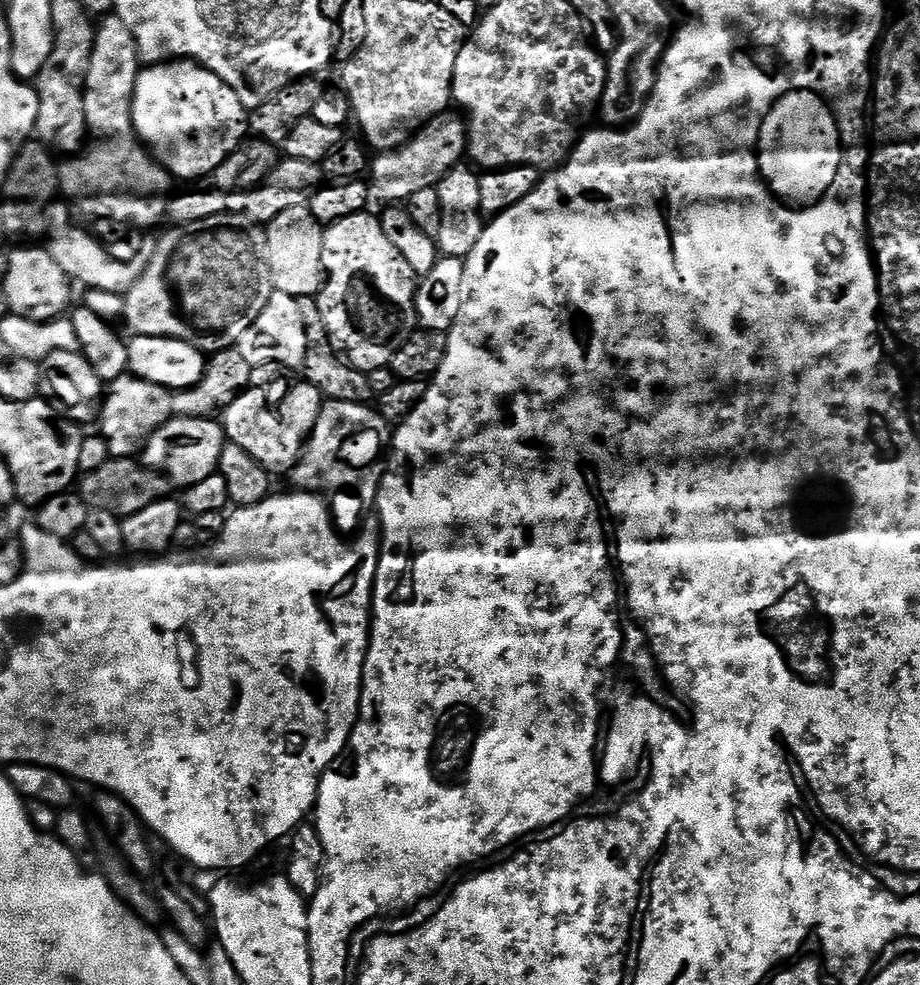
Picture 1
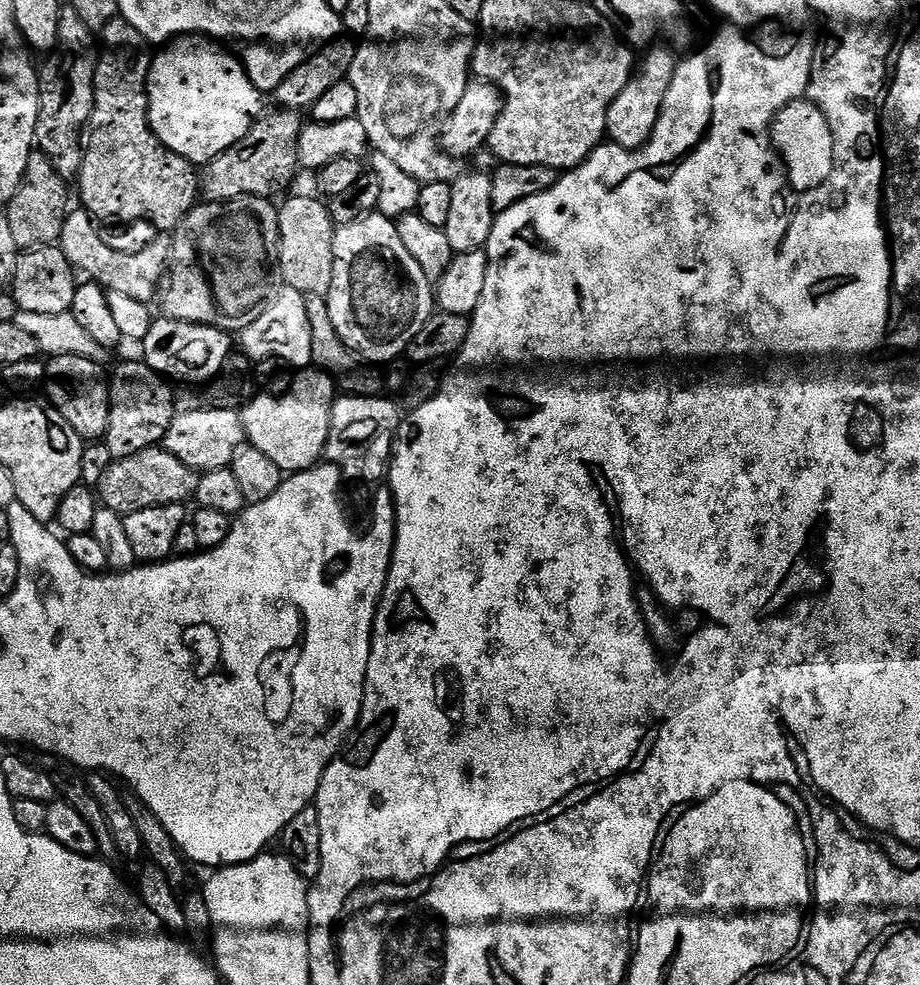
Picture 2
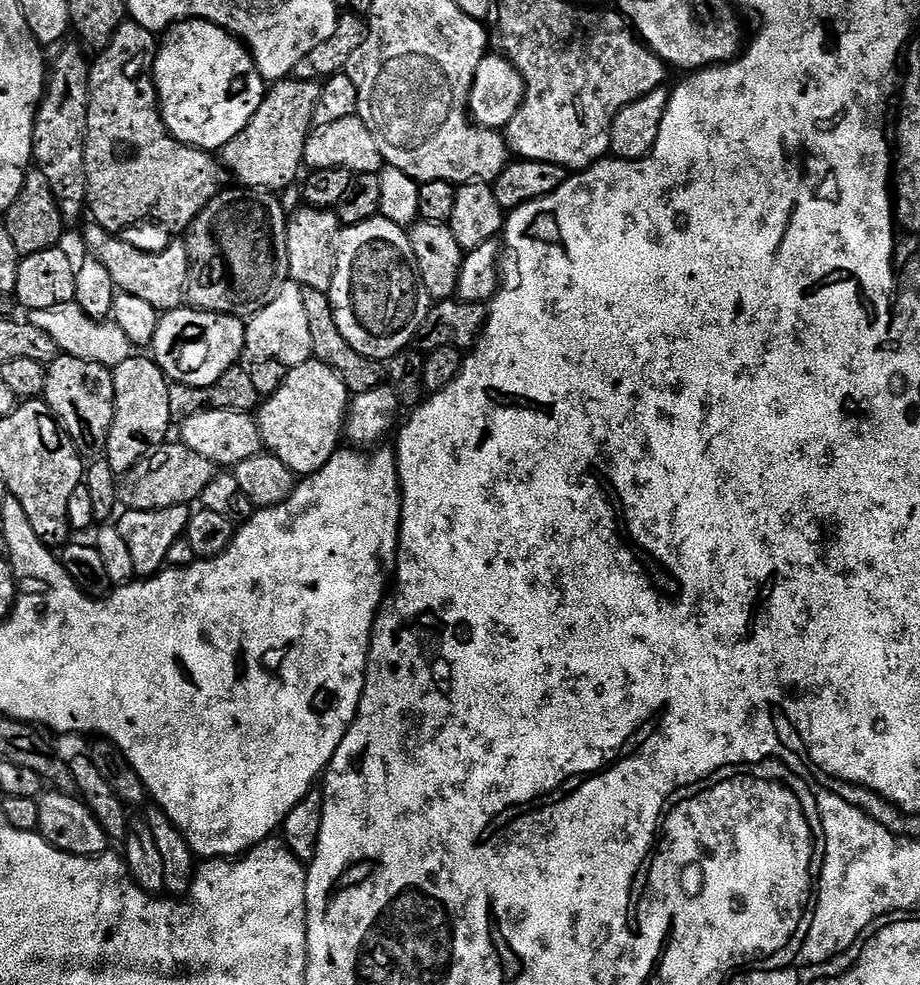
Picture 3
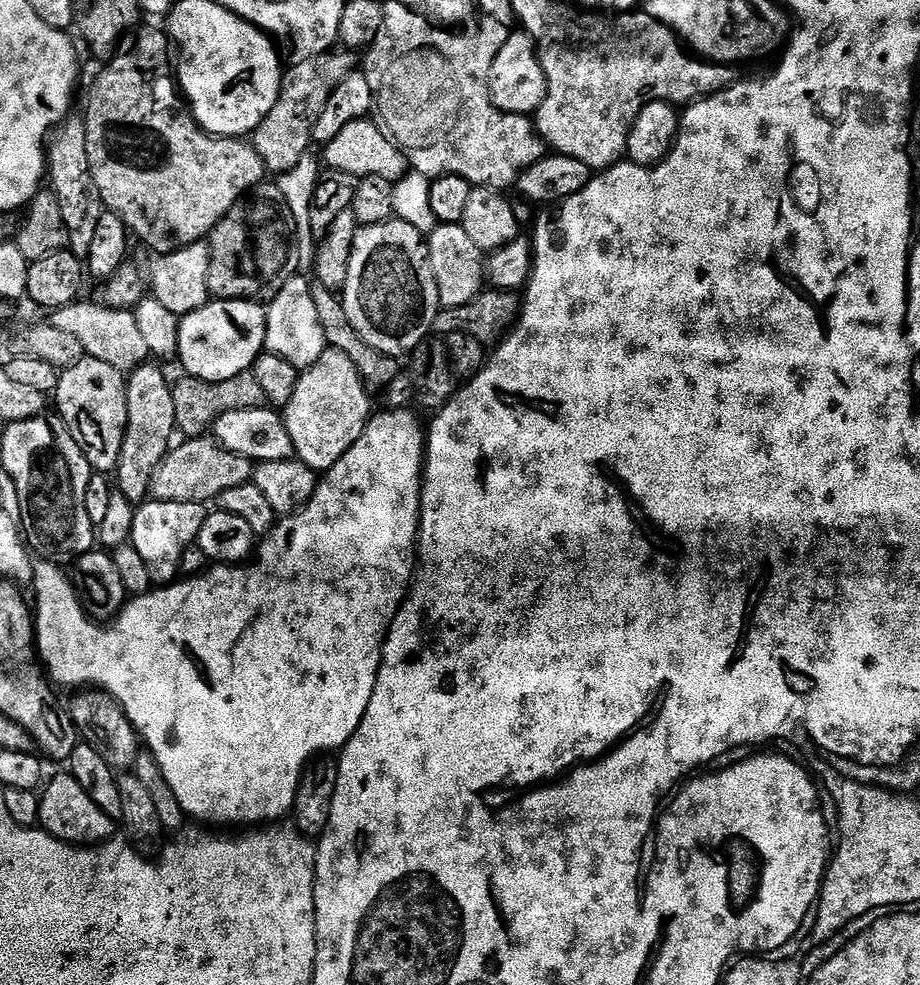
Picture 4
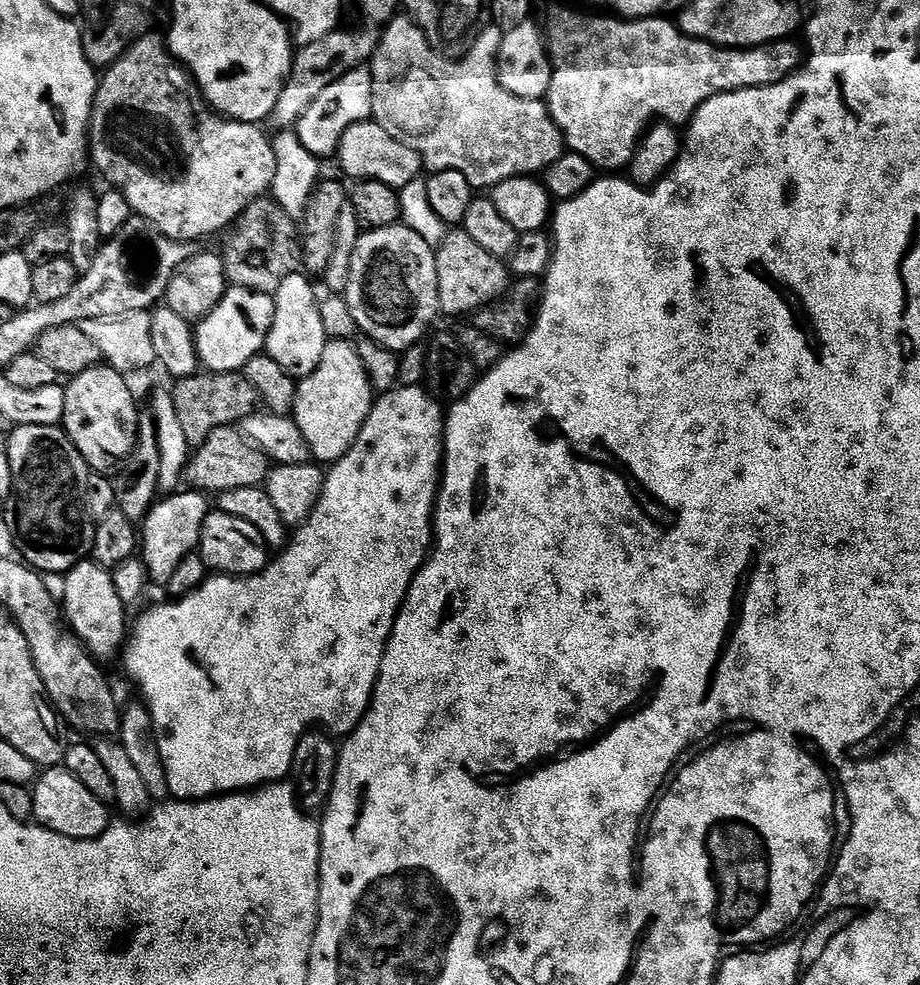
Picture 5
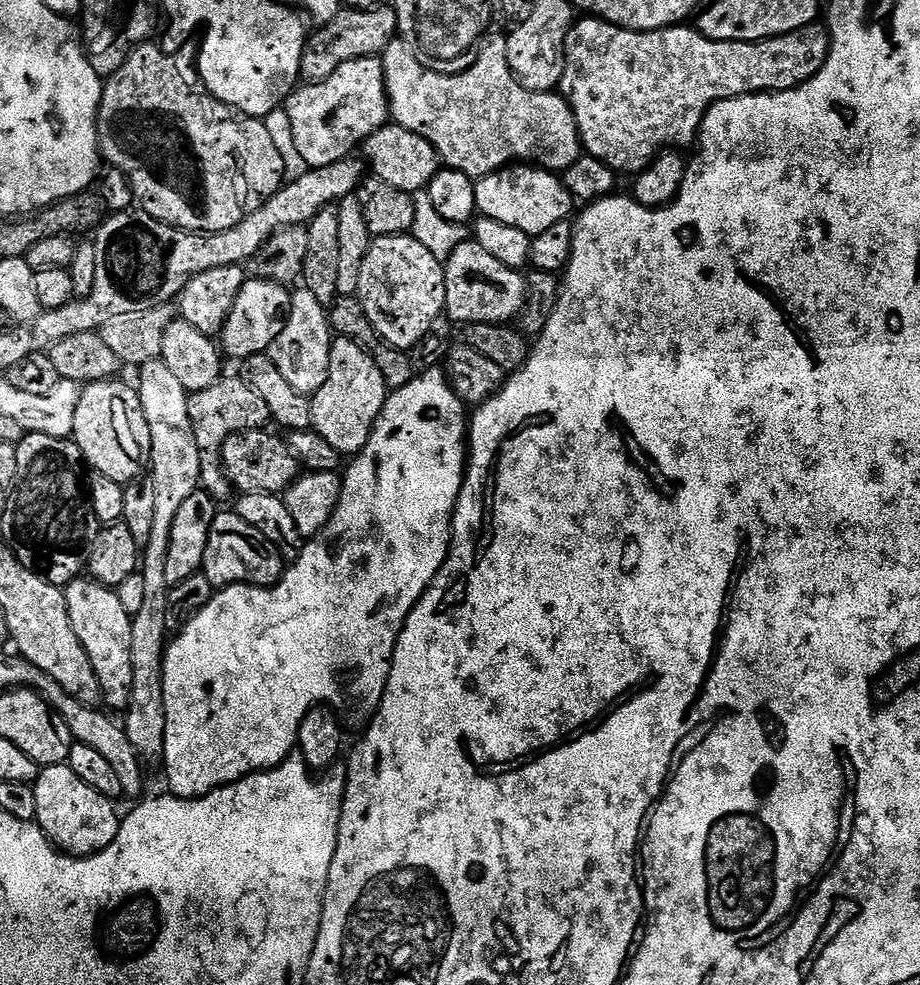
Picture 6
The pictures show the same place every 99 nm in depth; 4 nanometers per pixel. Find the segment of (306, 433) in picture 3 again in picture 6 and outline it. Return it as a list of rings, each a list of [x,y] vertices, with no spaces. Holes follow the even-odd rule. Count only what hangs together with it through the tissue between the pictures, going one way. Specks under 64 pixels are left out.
[[[333,339],[326,382],[322,382],[320,389],[311,397],[312,428],[336,452],[351,458],[366,446],[374,422],[389,395],[388,383],[382,378],[382,370],[378,370],[374,358],[354,342]]]

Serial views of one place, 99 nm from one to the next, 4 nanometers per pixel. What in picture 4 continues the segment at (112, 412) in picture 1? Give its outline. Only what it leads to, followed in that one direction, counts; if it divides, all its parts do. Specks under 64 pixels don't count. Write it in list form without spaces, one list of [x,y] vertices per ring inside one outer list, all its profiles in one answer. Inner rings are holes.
[[[145,362],[140,367],[133,368],[126,376],[128,421],[118,454],[114,479],[116,479],[115,487],[133,506],[149,499],[150,478],[154,470],[158,470],[162,458],[169,452],[173,443],[172,436],[174,437],[176,432],[172,384],[164,377],[163,370],[155,366],[160,367],[155,363]]]

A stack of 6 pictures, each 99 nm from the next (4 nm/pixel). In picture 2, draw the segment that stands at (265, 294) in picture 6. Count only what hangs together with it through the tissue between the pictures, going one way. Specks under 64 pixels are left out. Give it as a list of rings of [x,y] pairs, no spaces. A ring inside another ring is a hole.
[[[160,318],[152,323],[142,341],[142,360],[169,381],[185,380],[188,386],[200,386],[217,379],[225,371],[230,360],[228,351],[232,348],[232,340],[233,337],[220,328]]]

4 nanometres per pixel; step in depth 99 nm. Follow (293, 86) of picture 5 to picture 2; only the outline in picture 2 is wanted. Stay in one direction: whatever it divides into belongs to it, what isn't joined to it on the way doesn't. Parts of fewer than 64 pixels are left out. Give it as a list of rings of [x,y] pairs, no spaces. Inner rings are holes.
[[[275,110],[267,116],[261,115],[251,130],[234,147],[228,148],[218,158],[211,160],[202,172],[202,196],[205,201],[237,200],[243,196],[275,197],[280,184],[288,184],[292,175],[298,172],[298,138],[302,127],[302,116],[291,110]]]

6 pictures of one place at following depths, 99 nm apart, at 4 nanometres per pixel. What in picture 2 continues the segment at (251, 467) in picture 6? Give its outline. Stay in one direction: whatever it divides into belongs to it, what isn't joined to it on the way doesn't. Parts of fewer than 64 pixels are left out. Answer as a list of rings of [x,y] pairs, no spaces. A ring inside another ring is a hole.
[[[157,446],[111,464],[100,479],[98,500],[103,507],[126,517],[138,510],[191,501],[195,497],[199,481],[200,476],[195,468],[190,468],[174,458],[163,446]]]

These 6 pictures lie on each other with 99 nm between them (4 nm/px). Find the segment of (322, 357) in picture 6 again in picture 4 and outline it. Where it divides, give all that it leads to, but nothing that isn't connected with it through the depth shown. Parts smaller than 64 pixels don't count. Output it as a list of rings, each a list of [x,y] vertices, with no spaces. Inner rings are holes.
[[[289,275],[281,283],[280,291],[271,297],[266,308],[266,334],[264,346],[275,356],[281,356],[297,370],[314,366],[326,351],[322,322],[318,322],[318,310],[314,310],[313,285],[303,276]]]

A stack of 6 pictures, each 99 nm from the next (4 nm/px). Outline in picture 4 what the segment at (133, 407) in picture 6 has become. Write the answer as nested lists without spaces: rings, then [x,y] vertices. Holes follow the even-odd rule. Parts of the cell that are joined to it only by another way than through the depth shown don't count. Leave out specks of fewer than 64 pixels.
[[[79,360],[60,372],[54,399],[60,411],[59,419],[66,426],[70,438],[74,438],[78,450],[82,450],[88,465],[100,474],[115,473],[128,421],[125,373],[101,360]]]

